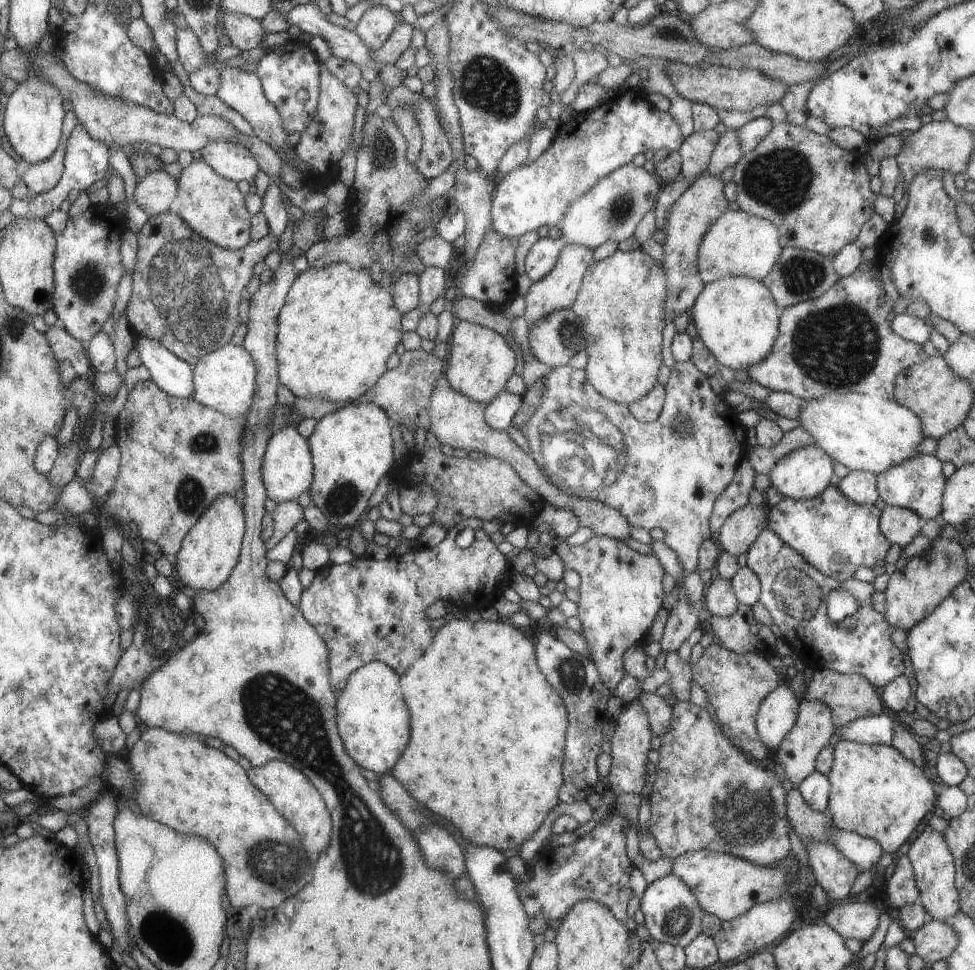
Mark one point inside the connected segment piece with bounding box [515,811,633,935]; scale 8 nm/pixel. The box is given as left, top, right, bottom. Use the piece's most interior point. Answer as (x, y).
(595, 867)

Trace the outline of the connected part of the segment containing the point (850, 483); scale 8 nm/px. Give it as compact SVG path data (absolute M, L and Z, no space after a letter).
M850 470L847 476L834 482L835 486L853 502L870 505L877 500L876 478L872 472Z

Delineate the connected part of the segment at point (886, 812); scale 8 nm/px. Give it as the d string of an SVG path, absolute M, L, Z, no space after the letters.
M839 739L832 749L832 765L826 774L830 784L826 811L833 826L872 838L881 845L883 852L895 853L917 828L921 818L933 808L935 794L931 784L921 774L921 768L891 745L868 745Z

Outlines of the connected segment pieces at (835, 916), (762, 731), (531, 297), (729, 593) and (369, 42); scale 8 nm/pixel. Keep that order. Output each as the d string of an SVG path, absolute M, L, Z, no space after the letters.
M851 903L830 905L821 920L844 939L855 938L865 943L879 920L880 910L873 903Z
M786 682L779 683L762 701L757 712L756 731L772 754L794 725L798 704Z
M571 244L561 245L557 264L543 278L532 282L524 296L525 310L522 318L526 321L528 330L533 323L536 323L539 318L543 318L546 314L571 306L578 294L578 289L581 288L583 274L591 264L591 254L593 254L592 248L571 246Z
M716 577L705 588L703 597L707 610L712 615L726 617L735 612L738 608L738 599L734 594L730 579Z
M374 5L367 8L355 26L355 34L370 51L375 51L385 44L394 32L395 14L385 6Z

